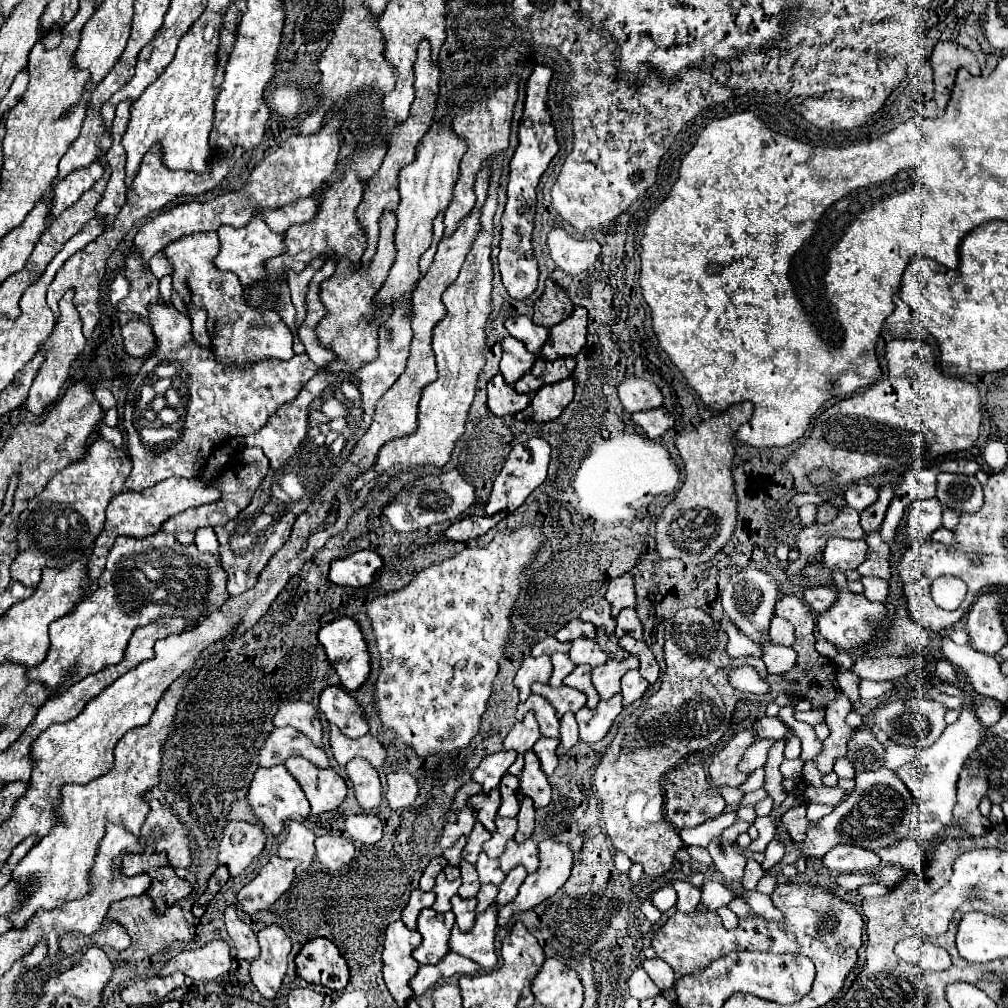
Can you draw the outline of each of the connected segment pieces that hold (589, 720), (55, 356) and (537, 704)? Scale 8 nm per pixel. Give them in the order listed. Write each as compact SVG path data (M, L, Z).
M615 694L609 700L601 700L595 710L589 710L587 706L583 706L575 714L577 716L577 724L579 724L579 738L583 742L597 742L597 740L601 740L609 732L613 720L617 718L617 714L621 710L623 710L621 694Z
M67 292L67 294L59 300L59 312L61 312L61 316L59 316L59 322L57 322L57 326L55 326L51 338L47 340L47 346L45 346L47 358L45 358L45 362L43 362L43 366L41 366L39 374L35 376L33 386L31 386L31 390L29 390L27 410L29 410L31 414L35 414L35 416L41 416L43 410L45 410L49 404L53 404L53 402L57 400L59 390L63 388L63 384L65 384L67 378L69 378L69 372L71 372L73 362L77 360L77 356L83 352L83 346L85 346L85 336L83 336L83 332L81 332L81 318L79 318L79 312L75 310L75 306L73 306L71 300L73 300L73 292Z
M531 694L525 702L519 704L517 708L517 720L523 720L523 716L527 712L535 712L537 716L537 722L541 726L541 734L543 736L551 736L551 738L557 738L559 736L559 718L557 718L557 712L555 708L543 698L543 696L537 696L537 694Z

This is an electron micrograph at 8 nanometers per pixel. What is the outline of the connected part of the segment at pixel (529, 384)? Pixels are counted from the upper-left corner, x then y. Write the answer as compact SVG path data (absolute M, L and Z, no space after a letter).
M539 358L535 362L535 366L515 384L515 390L519 394L537 392L545 384L555 384L555 382L561 382L561 380L569 378L573 368L575 368L573 358L559 358L559 360L553 360L553 362Z

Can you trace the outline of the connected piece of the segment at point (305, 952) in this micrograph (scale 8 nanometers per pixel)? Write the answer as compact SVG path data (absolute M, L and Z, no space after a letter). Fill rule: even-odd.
M313 938L295 958L297 974L309 984L321 984L331 990L343 990L349 982L347 962L335 944L327 938Z

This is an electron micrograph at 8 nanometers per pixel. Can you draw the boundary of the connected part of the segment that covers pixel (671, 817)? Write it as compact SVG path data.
M681 766L667 774L665 780L665 816L677 828L695 828L711 818L717 818L725 810L723 796L707 780L701 766Z

